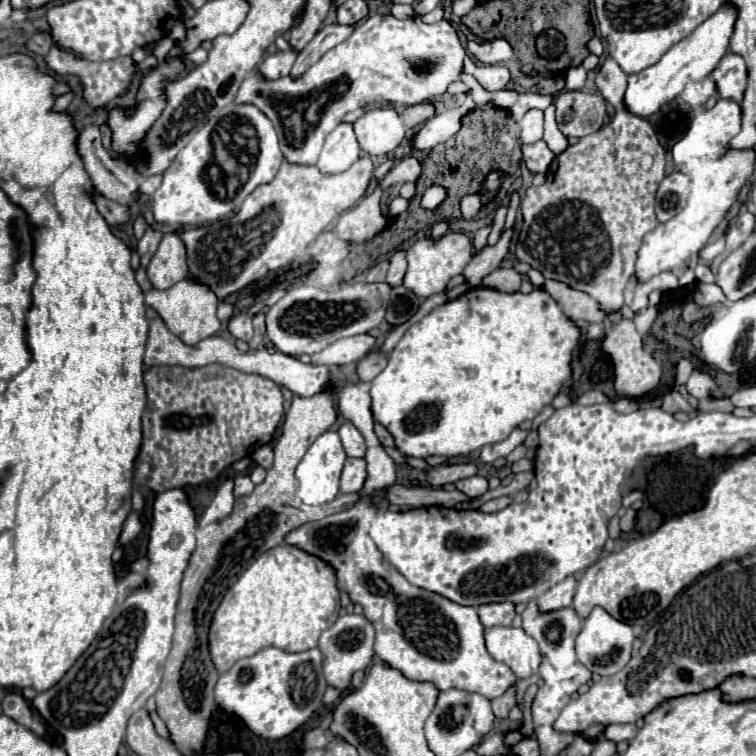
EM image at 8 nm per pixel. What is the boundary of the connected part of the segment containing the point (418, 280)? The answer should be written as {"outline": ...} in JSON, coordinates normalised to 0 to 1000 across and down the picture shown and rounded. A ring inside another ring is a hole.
{"outline":[[[591,307],[581,317],[570,317],[570,315],[552,317],[538,331],[538,362],[536,362],[533,378],[541,381],[544,386],[549,386],[554,394],[565,394],[570,389],[581,389],[581,386],[589,384],[591,373],[599,365],[612,360],[612,354],[623,344],[623,339],[626,339],[626,323],[623,323],[620,312],[607,310],[607,307]]]}

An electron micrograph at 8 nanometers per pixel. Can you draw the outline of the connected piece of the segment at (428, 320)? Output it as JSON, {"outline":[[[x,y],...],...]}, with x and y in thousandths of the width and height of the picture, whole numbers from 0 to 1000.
{"outline":[[[628,381],[615,386],[610,394],[599,399],[589,399],[586,405],[575,407],[567,413],[562,421],[554,426],[544,429],[522,463],[515,468],[515,481],[512,487],[491,505],[491,526],[493,526],[493,550],[501,561],[507,561],[515,574],[522,579],[522,590],[528,598],[536,603],[552,603],[552,606],[565,606],[565,603],[618,603],[626,595],[634,595],[642,587],[655,587],[671,579],[681,563],[687,563],[694,556],[705,556],[718,537],[729,534],[739,513],[750,505],[755,497],[755,468],[763,460],[763,452],[769,447],[766,434],[742,413],[742,407],[734,402],[734,397],[721,386],[721,384],[705,384],[702,389],[665,389],[652,381]]]}

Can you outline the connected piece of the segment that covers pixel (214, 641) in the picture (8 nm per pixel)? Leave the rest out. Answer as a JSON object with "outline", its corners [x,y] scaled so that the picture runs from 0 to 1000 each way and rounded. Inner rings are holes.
{"outline":[[[372,720],[345,733],[295,788],[276,828],[276,865],[287,889],[300,889],[313,873],[356,854],[403,862],[419,854],[422,839],[446,817],[448,780],[438,749],[390,722]]]}

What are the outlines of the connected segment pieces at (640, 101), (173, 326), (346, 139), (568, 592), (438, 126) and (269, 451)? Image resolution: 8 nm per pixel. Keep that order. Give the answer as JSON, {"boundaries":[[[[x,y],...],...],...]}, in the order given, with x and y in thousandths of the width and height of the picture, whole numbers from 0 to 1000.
{"boundaries":[[[[956,5],[935,29],[930,29],[909,50],[903,50],[903,56],[893,58],[882,71],[877,71],[877,77],[869,85],[843,98],[835,98],[824,127],[827,143],[845,156],[856,156],[872,148],[893,127],[898,127],[911,106],[925,106],[938,101],[940,93],[946,93],[946,87],[951,85],[951,79],[959,71],[964,71],[962,61],[964,61],[970,32],[972,32],[972,11],[967,5]]],[[[245,368],[242,373],[234,373],[221,384],[205,384],[205,381],[197,384],[192,389],[192,402],[202,405],[208,415],[216,421],[216,426],[221,429],[221,434],[234,447],[239,447],[247,458],[258,458],[263,450],[287,442],[292,434],[292,426],[284,418],[290,397],[284,394],[284,389],[279,389],[279,384],[274,384],[274,378],[263,378],[261,373],[253,373],[253,368]]],[[[448,164],[430,185],[430,193],[422,204],[419,222],[427,230],[456,228],[472,209],[478,206],[475,190],[470,188],[470,177],[464,164]]],[[[755,762],[755,765],[747,765],[745,770],[739,770],[737,775],[731,775],[729,780],[724,780],[718,788],[710,791],[713,810],[734,810],[734,807],[755,802],[761,775],[763,775],[763,767]]],[[[618,140],[586,148],[581,153],[567,156],[544,183],[541,183],[541,193],[546,198],[560,198],[567,201],[570,196],[575,196],[583,188],[591,188],[597,180],[602,180],[610,172],[610,156],[618,151]]],[[[357,589],[345,590],[335,601],[333,607],[340,615],[347,616],[352,622],[358,619],[362,607],[361,593]]]]}

